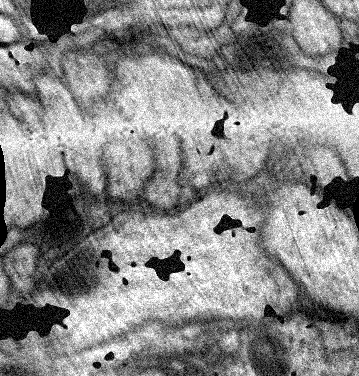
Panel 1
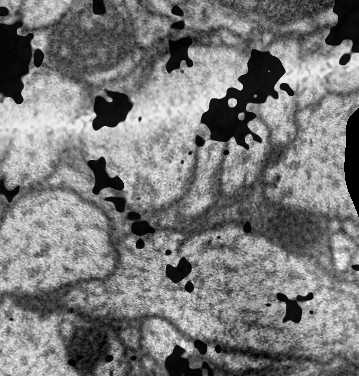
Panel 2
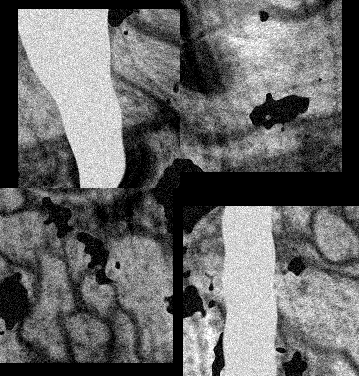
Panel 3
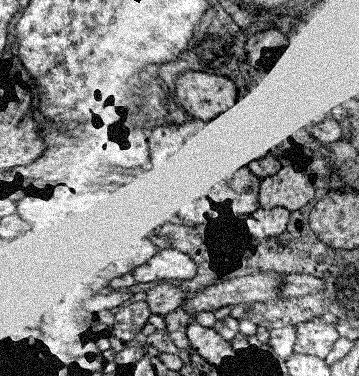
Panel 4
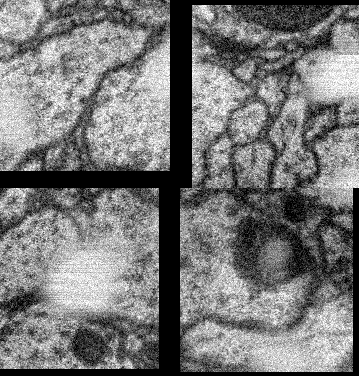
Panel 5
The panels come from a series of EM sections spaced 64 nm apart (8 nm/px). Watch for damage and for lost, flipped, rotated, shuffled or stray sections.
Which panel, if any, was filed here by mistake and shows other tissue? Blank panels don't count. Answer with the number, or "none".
4

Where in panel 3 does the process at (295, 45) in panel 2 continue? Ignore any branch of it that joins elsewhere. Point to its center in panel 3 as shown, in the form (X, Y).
(80, 257)

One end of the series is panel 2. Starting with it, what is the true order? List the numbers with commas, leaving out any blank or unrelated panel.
2, 1, 3, 5

